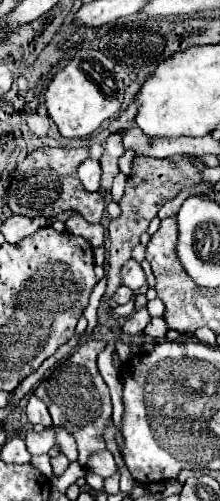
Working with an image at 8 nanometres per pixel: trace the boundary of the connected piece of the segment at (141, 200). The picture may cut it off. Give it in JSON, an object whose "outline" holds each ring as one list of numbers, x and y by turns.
{"outline":[[136,156,132,162,132,174,126,180,124,196,120,200,122,214,114,220,110,220,110,268,108,268,108,286,104,298,110,300,112,294,118,288,118,272,126,260,130,260,130,252,134,246,138,246,140,236,148,230,150,220,158,214,158,210,164,206,164,202,172,200,182,188,202,184,200,172,204,170,204,164,188,160,188,156,168,156,168,158,150,158,150,156]]}

